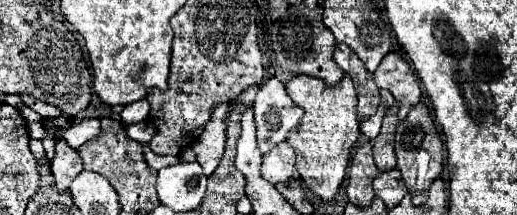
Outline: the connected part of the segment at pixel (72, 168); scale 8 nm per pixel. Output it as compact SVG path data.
M58 139L56 155L50 161L50 167L52 167L52 175L56 177L58 189L66 189L66 187L70 187L70 181L82 171L82 159L80 159L78 151L68 145L68 141Z

